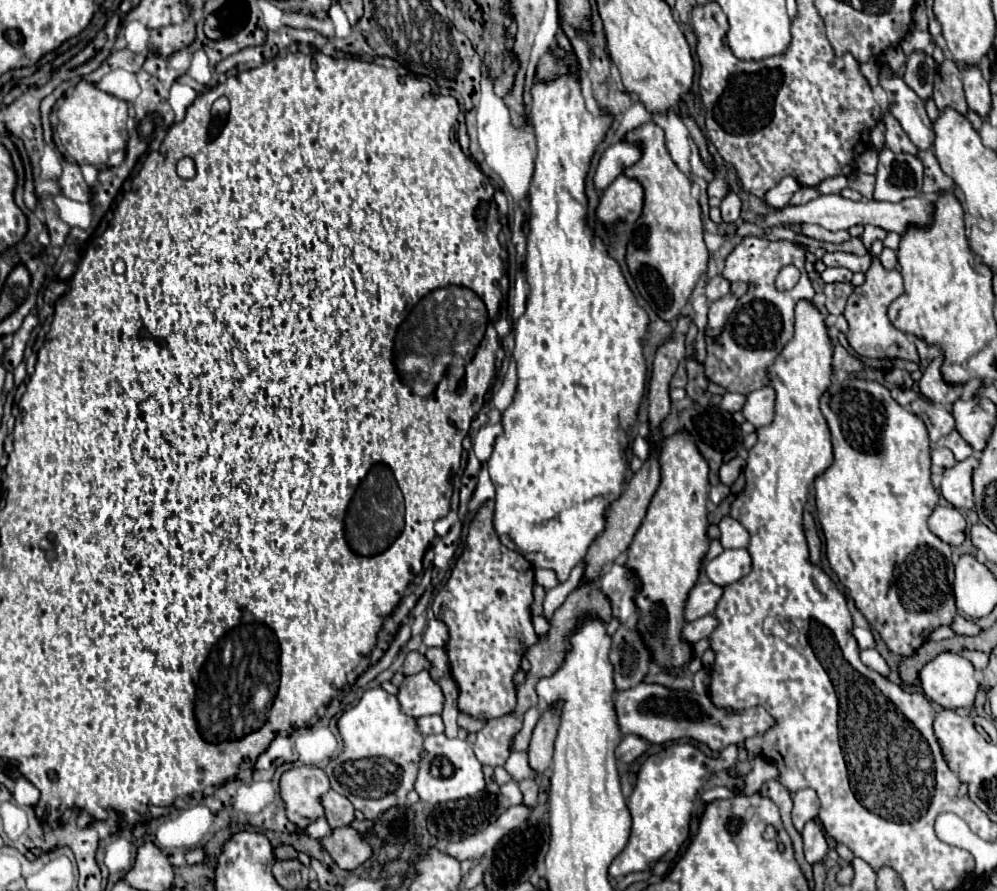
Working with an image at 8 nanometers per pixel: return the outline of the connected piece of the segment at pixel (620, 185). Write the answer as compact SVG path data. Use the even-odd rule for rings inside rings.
M618 176L602 194L600 204L596 208L598 222L606 226L614 226L614 222L634 224L642 214L644 190L636 180L626 176Z

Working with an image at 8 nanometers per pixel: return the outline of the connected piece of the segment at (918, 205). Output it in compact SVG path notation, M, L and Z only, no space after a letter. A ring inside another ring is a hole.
M830 194L830 196L818 196L806 204L800 204L800 206L784 206L784 208L778 208L778 210L768 210L766 214L760 216L760 226L764 228L772 228L772 226L786 226L786 224L806 224L806 222L812 222L812 224L820 224L824 226L826 230L848 230L852 226L866 226L866 224L872 224L872 226L880 226L884 228L886 232L896 232L896 234L902 234L910 224L920 224L920 226L926 226L930 224L930 216L932 216L932 204L926 202L924 198L906 198L902 202L878 202L878 200L860 200L860 202L852 202L852 200L846 200L842 198L840 194Z

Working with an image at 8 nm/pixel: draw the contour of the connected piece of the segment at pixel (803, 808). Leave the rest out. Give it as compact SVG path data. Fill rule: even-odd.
M804 788L794 792L794 810L792 810L792 822L796 830L802 830L808 820L814 820L820 812L818 794L812 788Z

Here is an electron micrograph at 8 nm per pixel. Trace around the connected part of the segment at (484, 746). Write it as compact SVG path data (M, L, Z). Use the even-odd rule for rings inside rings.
M512 714L488 720L484 728L476 734L478 736L474 744L476 758L492 768L502 766L510 754L510 744L518 728L522 728L522 720Z

